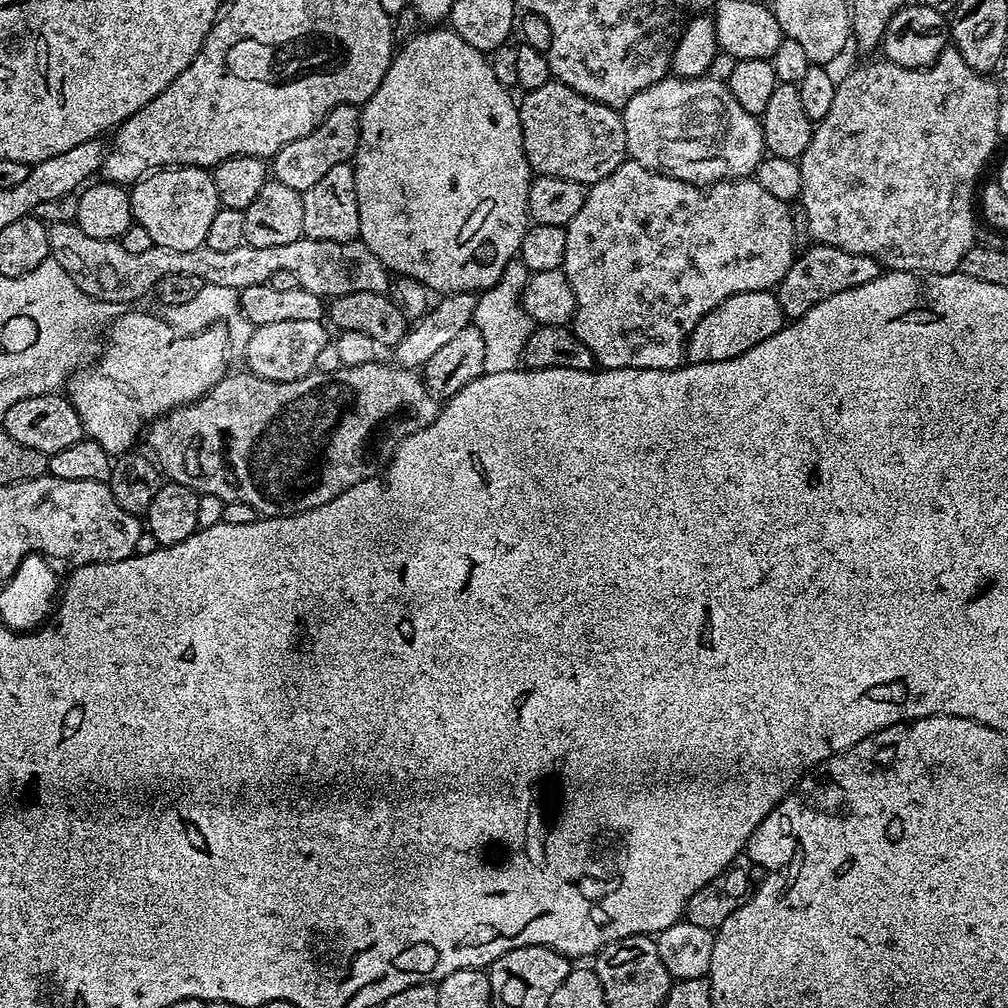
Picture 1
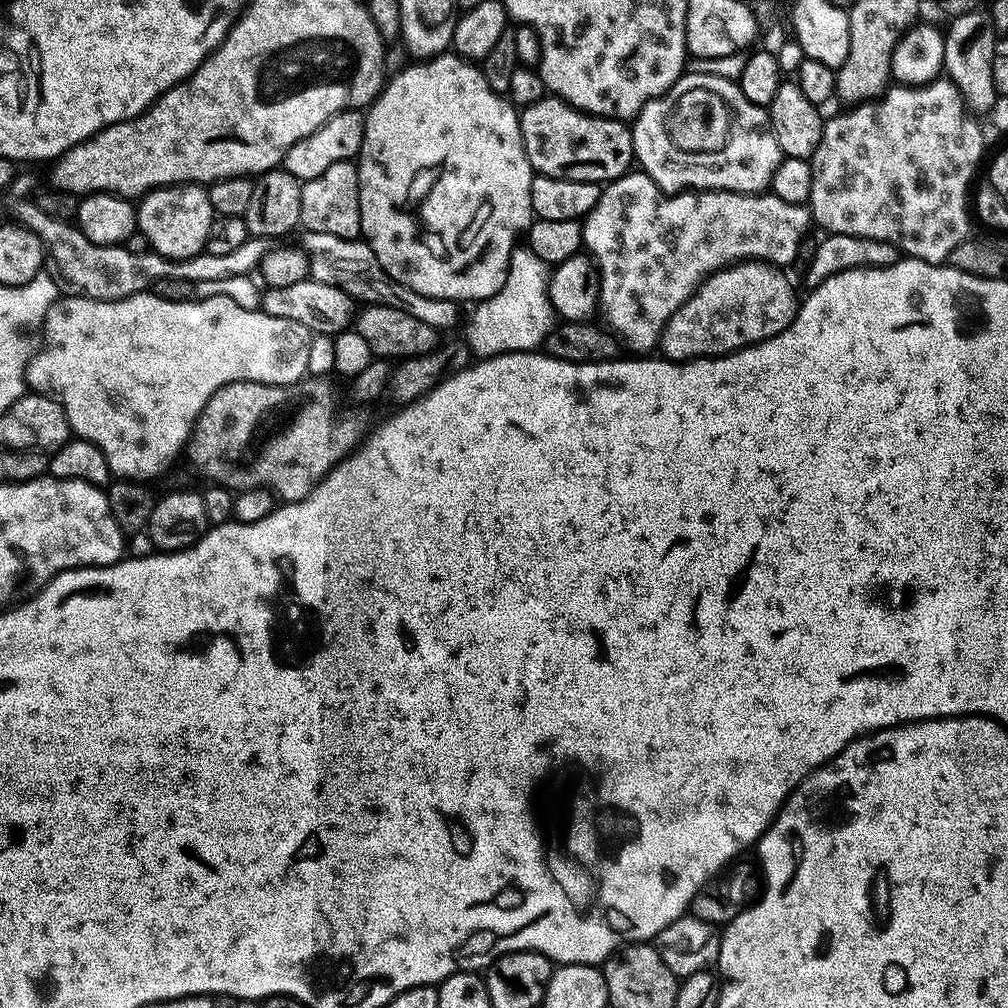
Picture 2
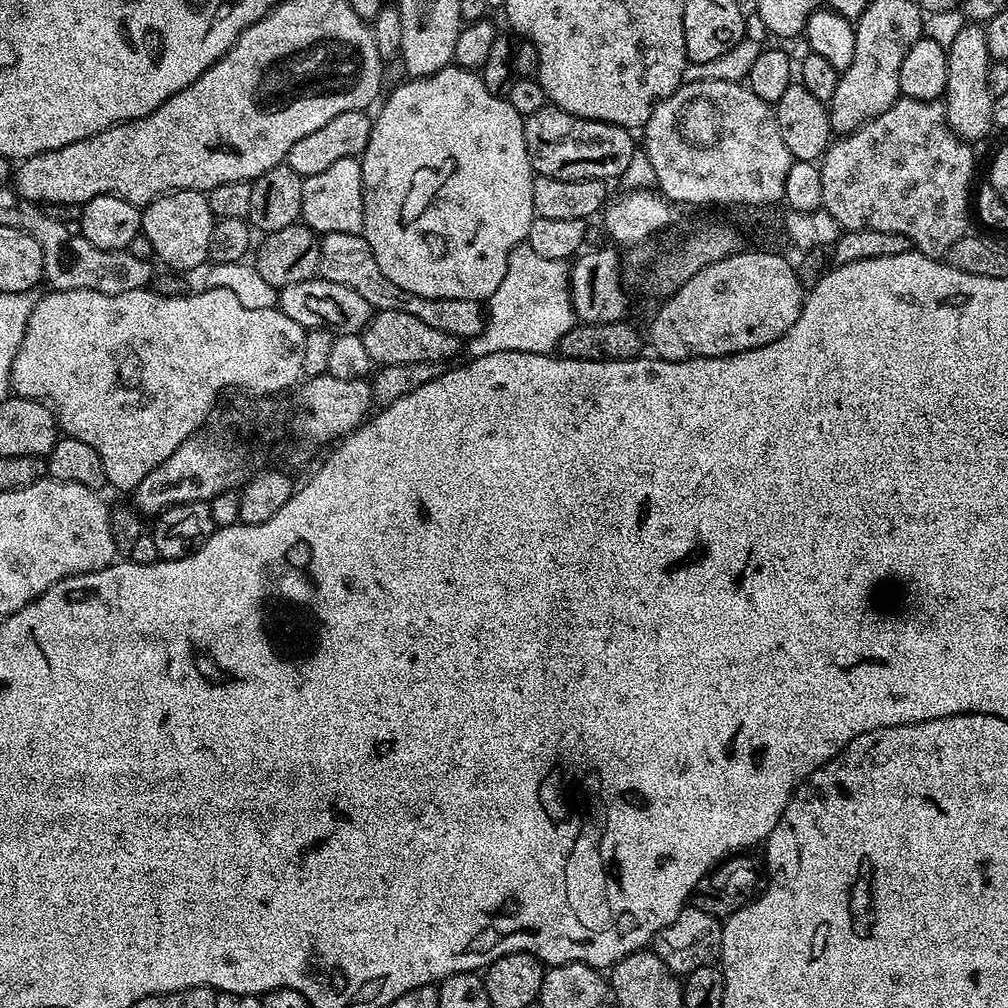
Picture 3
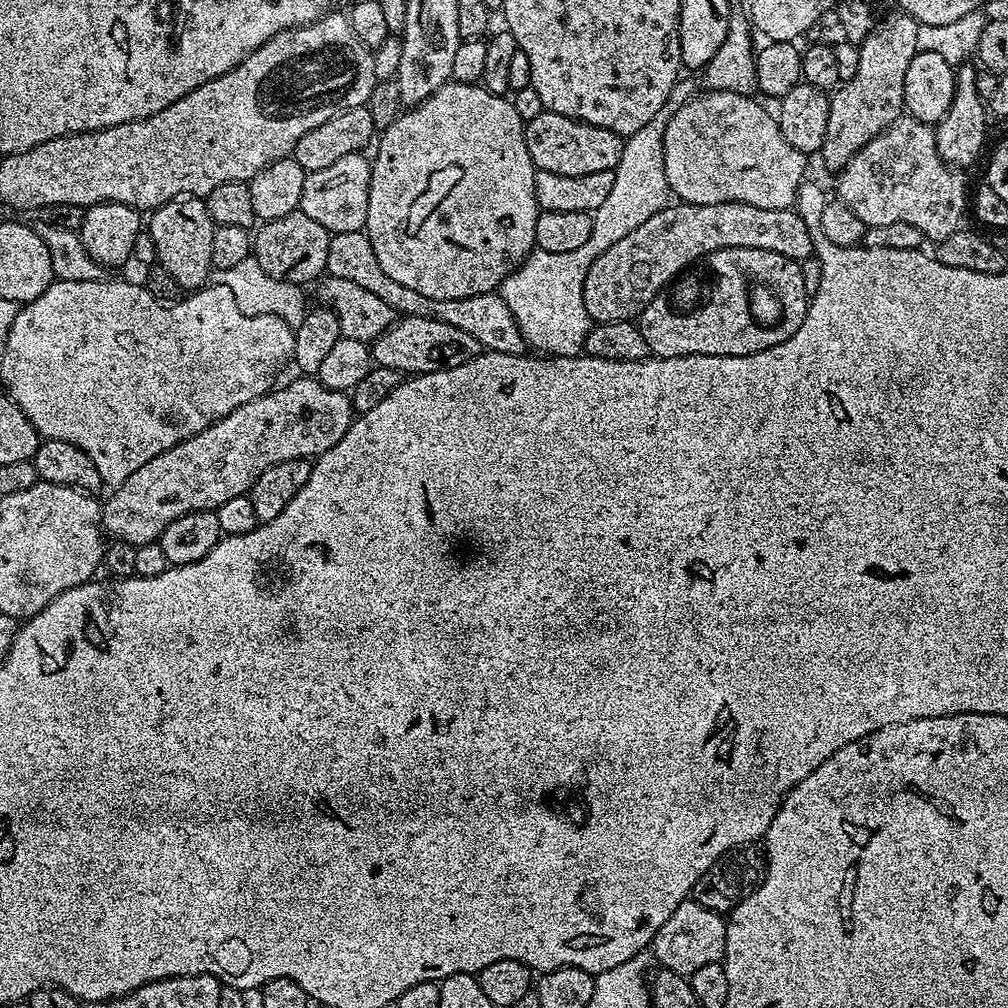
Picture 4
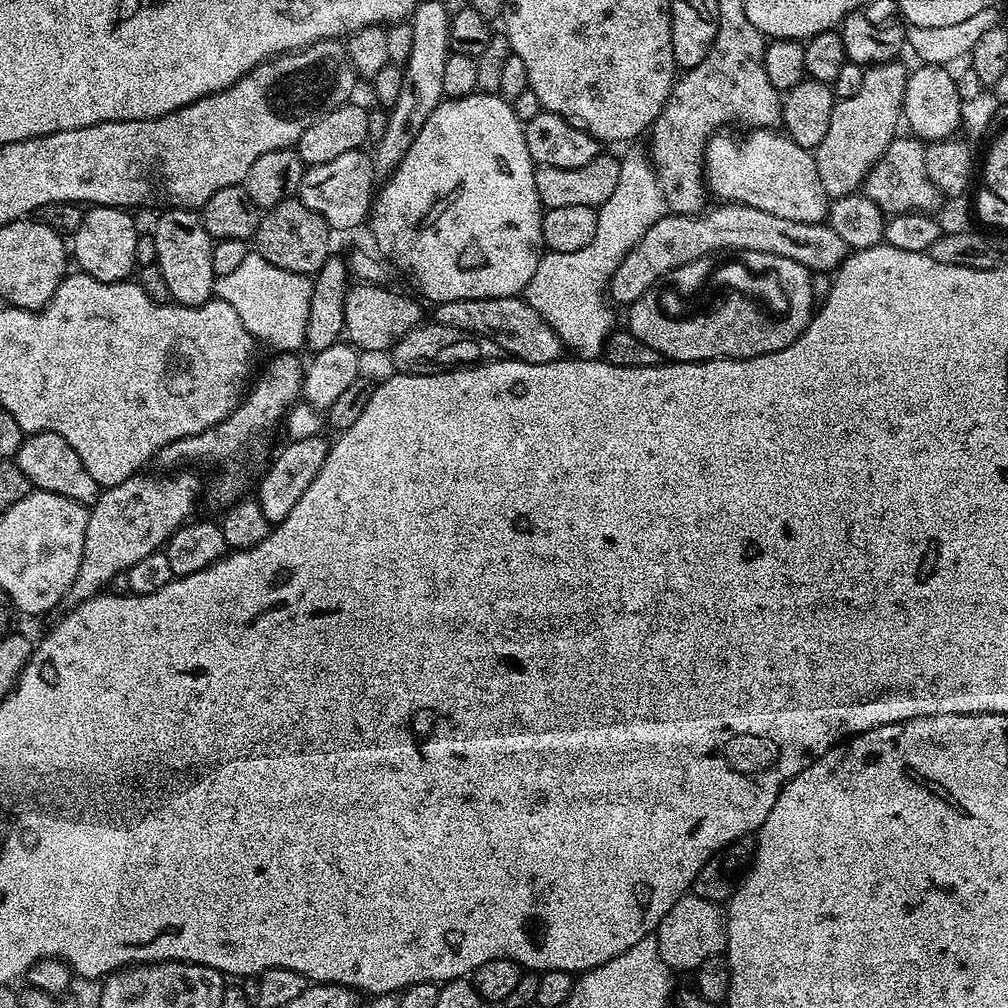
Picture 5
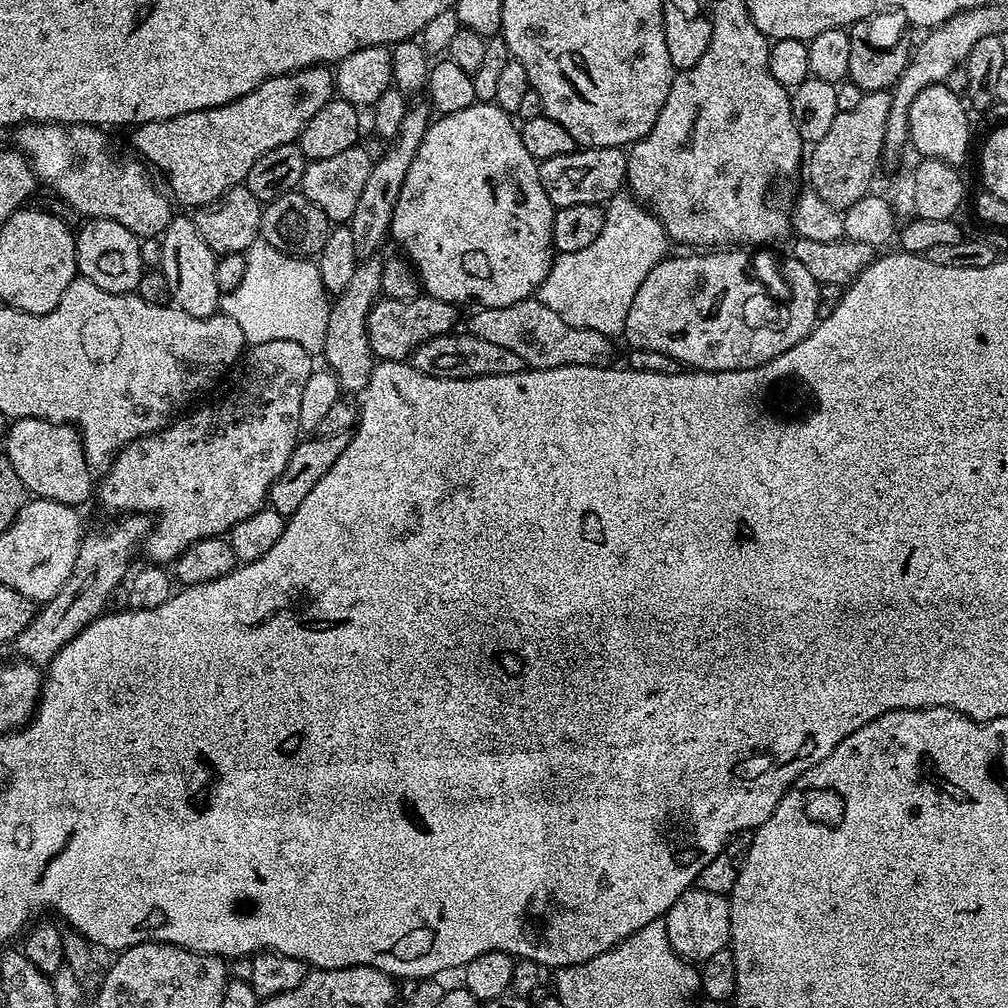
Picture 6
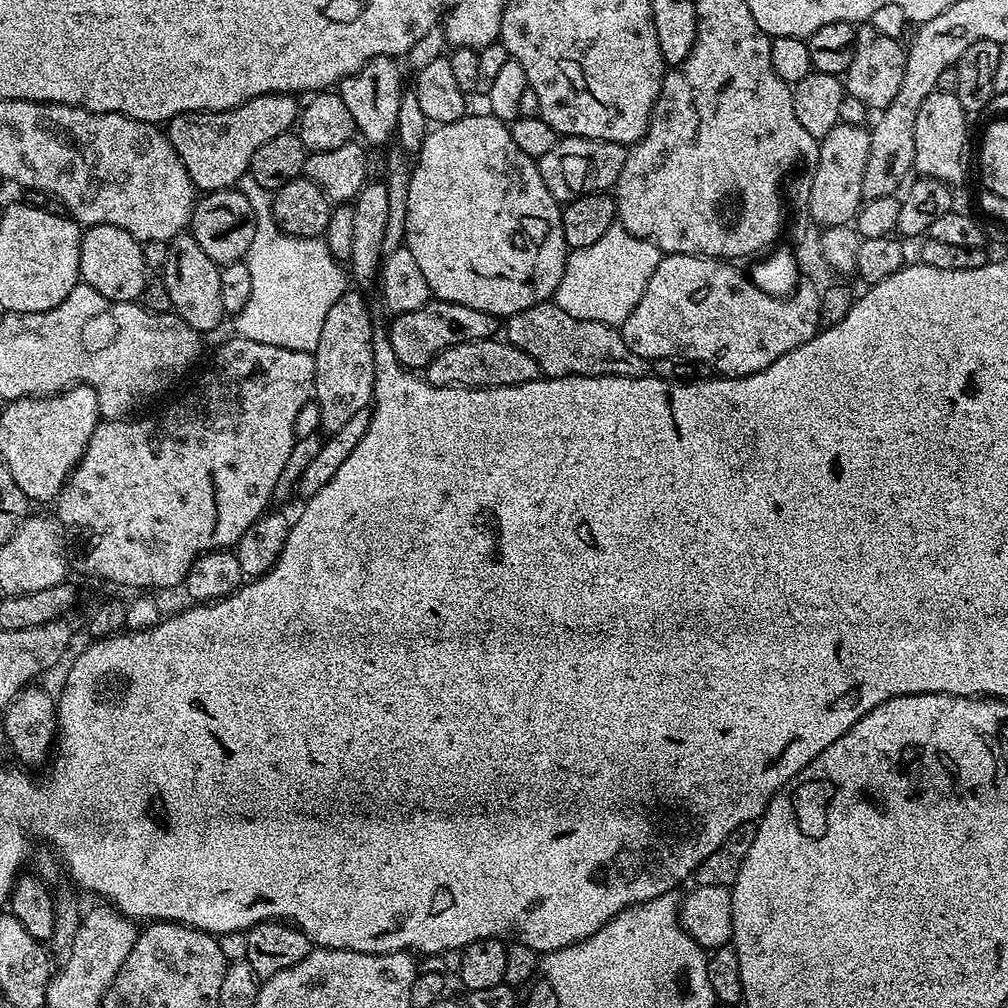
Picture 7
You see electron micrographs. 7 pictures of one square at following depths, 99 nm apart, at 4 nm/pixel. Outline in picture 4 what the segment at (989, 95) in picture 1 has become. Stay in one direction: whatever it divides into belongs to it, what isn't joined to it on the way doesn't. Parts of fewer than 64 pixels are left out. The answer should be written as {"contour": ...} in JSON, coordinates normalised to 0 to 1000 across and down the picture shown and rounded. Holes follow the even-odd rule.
{"contour":[[[895,113],[875,133],[871,133],[847,157],[834,167],[829,179],[828,193],[860,225],[880,224],[886,220],[900,220],[902,224],[911,224],[915,228],[918,239],[931,240],[935,236],[942,236],[942,232],[953,229],[956,218],[956,205],[961,205],[962,190],[956,188],[955,170],[949,169],[943,163],[939,163],[931,153],[931,141],[924,123],[916,123],[911,117]]]}

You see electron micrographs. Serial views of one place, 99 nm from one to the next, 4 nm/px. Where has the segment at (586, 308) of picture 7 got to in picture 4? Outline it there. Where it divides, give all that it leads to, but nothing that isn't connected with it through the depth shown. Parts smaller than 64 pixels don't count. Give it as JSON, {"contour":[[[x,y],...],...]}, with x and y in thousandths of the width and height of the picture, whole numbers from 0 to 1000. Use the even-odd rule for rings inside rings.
{"contour":[[[667,99],[657,101],[657,109],[653,109],[653,113],[649,113],[649,117],[645,117],[645,121],[637,125],[637,129],[621,136],[617,145],[617,157],[613,157],[613,165],[609,169],[609,185],[605,188],[605,193],[597,200],[597,204],[593,204],[593,208],[587,211],[585,236],[581,236],[579,243],[558,252],[546,252],[546,248],[531,245],[519,262],[515,262],[511,270],[496,282],[495,292],[502,300],[502,304],[506,304],[506,310],[514,319],[515,326],[518,327],[520,338],[527,346],[547,354],[571,353],[578,350],[581,331],[587,326],[589,320],[581,310],[581,300],[577,296],[577,288],[585,264],[589,264],[591,257],[601,248],[605,248],[609,240],[617,240],[617,236],[621,236],[625,228],[637,224],[641,216],[649,216],[653,208],[662,206],[665,201],[665,188],[661,181],[661,161],[659,160],[659,134],[661,125],[665,117],[669,117],[670,112],[671,107]]]}

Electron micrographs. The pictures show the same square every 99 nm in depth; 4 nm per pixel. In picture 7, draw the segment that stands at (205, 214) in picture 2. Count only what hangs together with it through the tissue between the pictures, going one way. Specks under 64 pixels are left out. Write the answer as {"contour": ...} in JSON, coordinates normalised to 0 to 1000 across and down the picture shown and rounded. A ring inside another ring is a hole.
{"contour":[[[184,228],[171,235],[167,241],[167,255],[161,267],[161,277],[169,292],[171,309],[181,314],[190,326],[199,331],[214,326],[224,311],[220,304],[219,263],[202,251],[200,244]]]}

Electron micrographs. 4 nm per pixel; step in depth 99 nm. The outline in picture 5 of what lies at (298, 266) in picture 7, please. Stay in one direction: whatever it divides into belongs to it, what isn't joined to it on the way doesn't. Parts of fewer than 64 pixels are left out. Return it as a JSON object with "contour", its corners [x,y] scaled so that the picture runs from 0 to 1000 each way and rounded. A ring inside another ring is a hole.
{"contour":[[[247,248],[244,257],[228,272],[214,275],[213,297],[228,300],[228,304],[240,315],[240,323],[248,327],[255,338],[263,337],[278,349],[293,350],[301,346],[304,337],[305,313],[311,279],[300,271],[289,271],[269,263],[254,248]]]}

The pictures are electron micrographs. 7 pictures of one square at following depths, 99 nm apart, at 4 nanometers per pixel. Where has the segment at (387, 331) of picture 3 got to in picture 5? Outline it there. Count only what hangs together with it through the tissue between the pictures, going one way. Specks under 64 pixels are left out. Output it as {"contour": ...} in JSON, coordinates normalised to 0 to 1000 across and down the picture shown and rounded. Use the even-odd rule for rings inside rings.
{"contour":[[[421,319],[404,329],[387,346],[389,361],[399,373],[435,373],[438,369],[447,369],[449,365],[471,363],[481,357],[497,356],[494,339],[466,331],[462,327],[450,327],[450,323]],[[426,320],[426,321],[425,321]]]}

